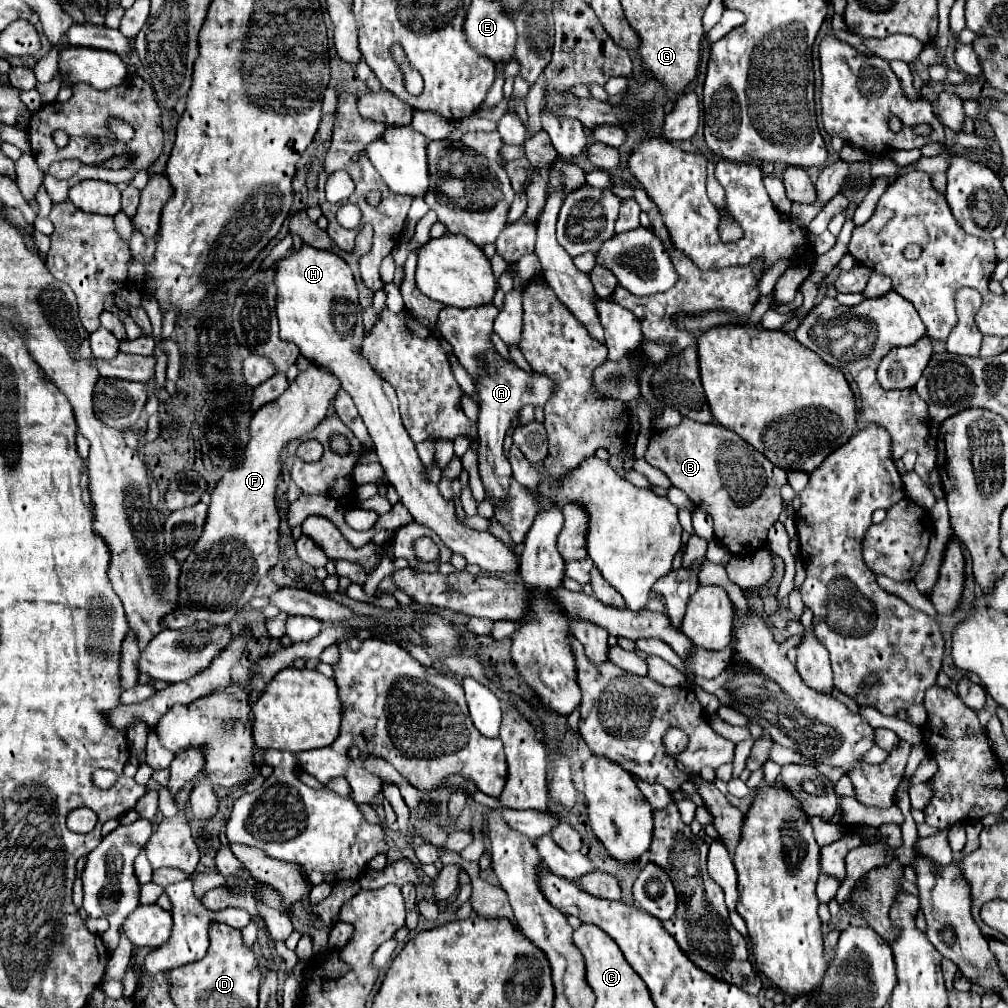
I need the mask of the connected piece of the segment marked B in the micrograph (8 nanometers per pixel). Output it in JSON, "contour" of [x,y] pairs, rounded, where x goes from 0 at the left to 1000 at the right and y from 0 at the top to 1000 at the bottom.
{"contour":[[[678,416],[676,422],[660,426],[644,438],[640,455],[644,461],[656,465],[672,485],[682,489],[686,497],[695,497],[693,503],[701,507],[709,517],[709,535],[719,541],[727,551],[749,549],[761,541],[761,527],[771,517],[777,503],[773,487],[781,479],[781,467],[767,461],[759,451],[739,439],[731,430],[711,420],[691,420],[686,416]]]}

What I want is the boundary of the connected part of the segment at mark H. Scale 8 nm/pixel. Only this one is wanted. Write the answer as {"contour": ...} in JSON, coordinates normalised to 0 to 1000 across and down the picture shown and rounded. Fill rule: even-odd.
{"contour":[[[301,241],[299,247],[289,247],[281,257],[277,257],[273,267],[273,285],[273,311],[277,316],[279,336],[293,340],[297,348],[314,362],[326,364],[326,368],[330,368],[330,372],[334,372],[338,378],[338,384],[350,394],[352,404],[356,406],[356,412],[370,434],[372,449],[382,473],[392,483],[396,497],[404,503],[410,517],[430,525],[449,549],[459,551],[463,559],[471,559],[479,566],[511,566],[515,563],[513,551],[487,529],[455,519],[449,495],[439,495],[434,481],[426,479],[412,439],[398,420],[396,400],[390,384],[382,380],[358,354],[358,338],[362,334],[358,318],[360,307],[354,297],[354,283],[346,263],[328,249],[313,247]]]}

